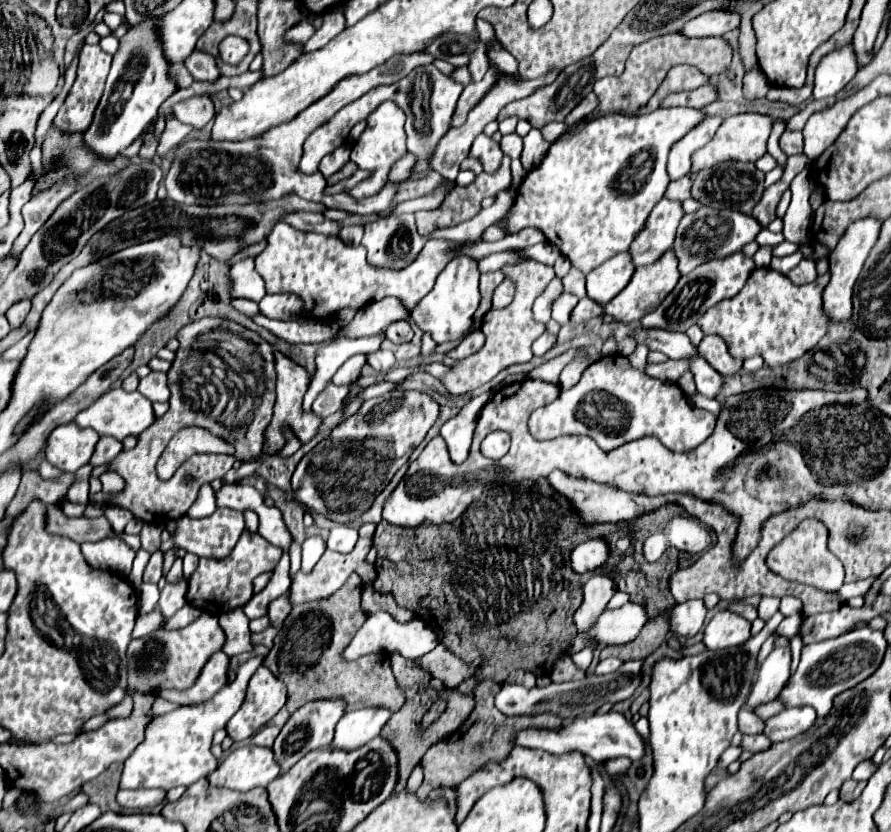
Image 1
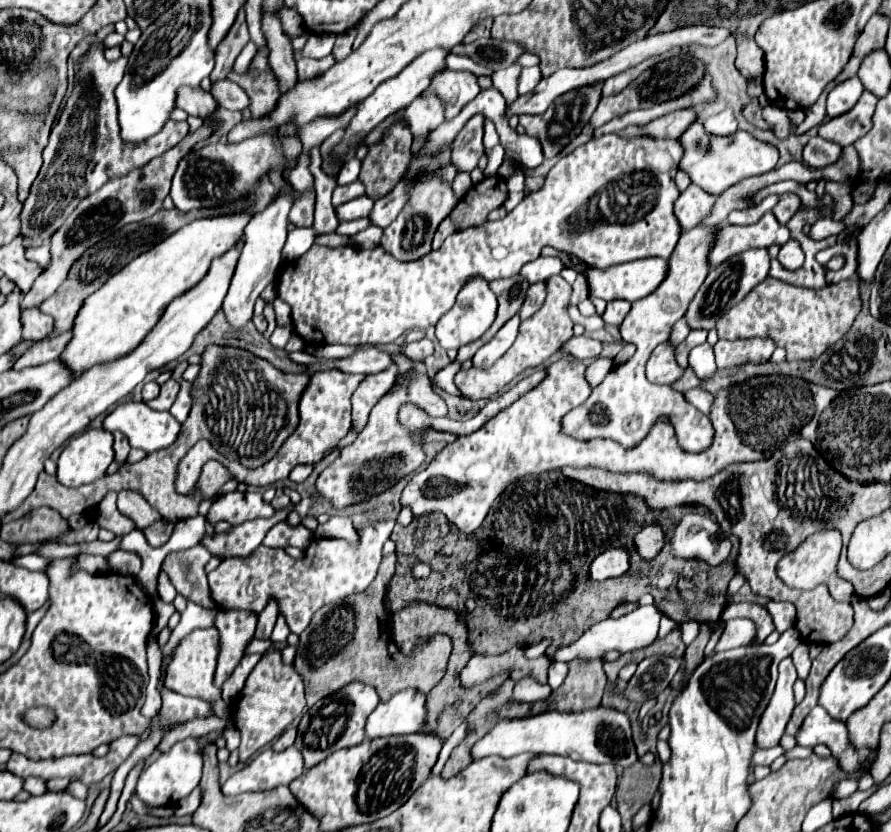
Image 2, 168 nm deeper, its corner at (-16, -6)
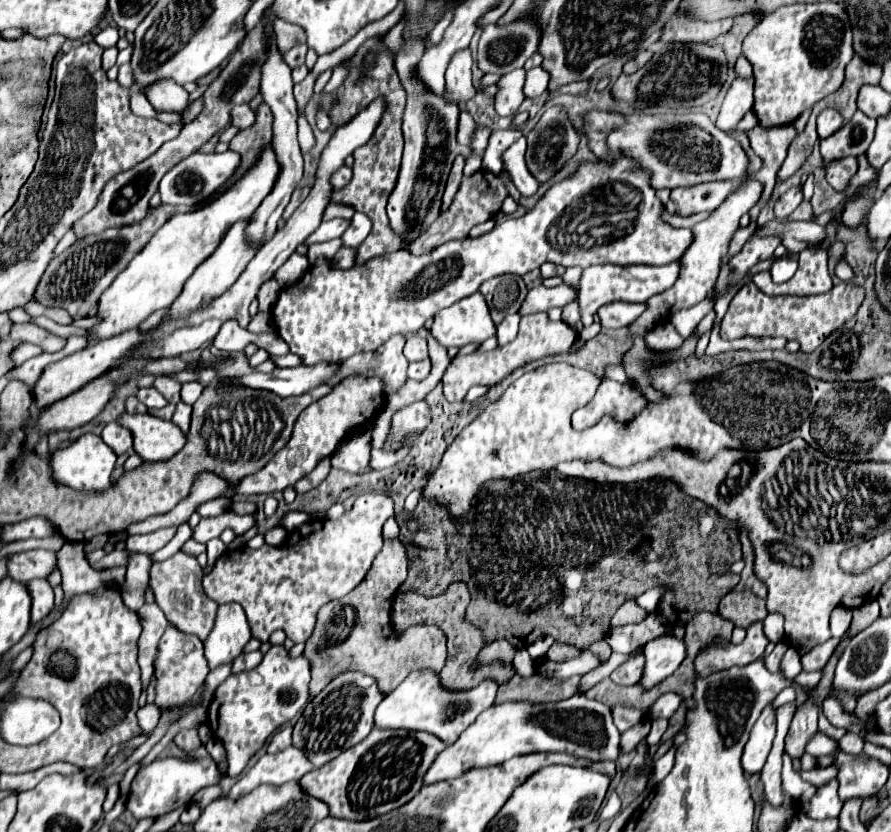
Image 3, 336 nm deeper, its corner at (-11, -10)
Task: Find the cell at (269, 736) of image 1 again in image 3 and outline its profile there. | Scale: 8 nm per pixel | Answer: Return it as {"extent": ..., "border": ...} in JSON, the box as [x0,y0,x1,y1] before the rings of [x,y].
{"extent":[267,726,291,754],"border":[[[285,726],[281,730],[277,730],[267,746],[267,752],[269,754],[275,754],[275,752],[281,752],[285,750],[287,746],[291,746],[291,726]]]}

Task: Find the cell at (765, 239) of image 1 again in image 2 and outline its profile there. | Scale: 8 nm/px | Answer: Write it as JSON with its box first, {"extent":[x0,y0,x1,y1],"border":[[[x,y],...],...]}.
{"extent":[778,240,804,270],"border":[[[788,240],[788,244],[782,246],[778,260],[786,270],[798,270],[804,264],[804,252],[796,240]]]}

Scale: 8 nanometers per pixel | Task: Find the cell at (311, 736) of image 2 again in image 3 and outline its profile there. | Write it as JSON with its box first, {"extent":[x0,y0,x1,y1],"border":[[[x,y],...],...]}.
{"extent":[293,672,385,768],"border":[[[361,672],[339,674],[303,708],[293,728],[293,746],[303,750],[307,760],[311,760],[315,768],[327,764],[343,750],[359,744],[365,736],[369,736],[369,732],[373,730],[373,712],[383,698],[385,696],[383,692],[379,692],[373,678]]]}

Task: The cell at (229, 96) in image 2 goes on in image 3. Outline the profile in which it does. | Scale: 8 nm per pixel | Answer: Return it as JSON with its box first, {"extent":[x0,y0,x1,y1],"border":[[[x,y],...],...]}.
{"extent":[231,104,255,130],"border":[[[237,104],[231,110],[231,124],[233,126],[239,126],[243,130],[243,128],[249,128],[253,122],[255,122],[255,116],[253,116],[253,110],[249,108],[249,104]]]}

